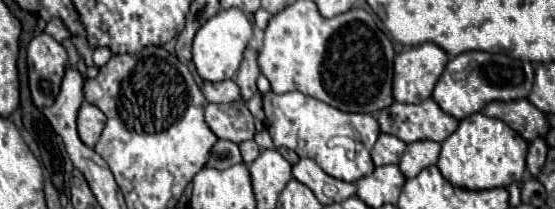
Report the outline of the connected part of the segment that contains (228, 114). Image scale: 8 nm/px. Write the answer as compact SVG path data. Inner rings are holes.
M245 101L225 105L209 103L205 107L205 121L219 139L227 139L237 145L247 139L253 139L255 135L253 115L249 113Z

